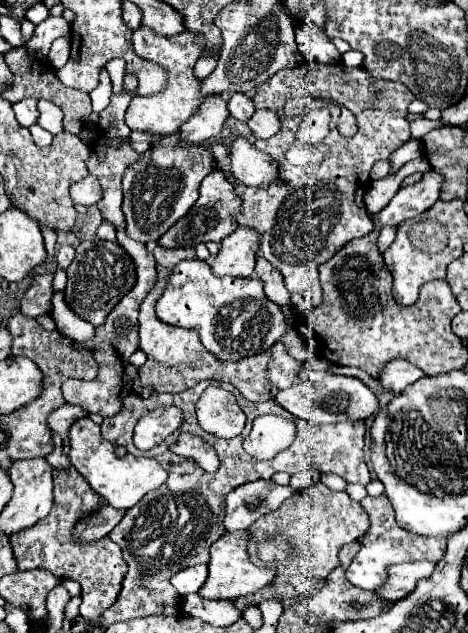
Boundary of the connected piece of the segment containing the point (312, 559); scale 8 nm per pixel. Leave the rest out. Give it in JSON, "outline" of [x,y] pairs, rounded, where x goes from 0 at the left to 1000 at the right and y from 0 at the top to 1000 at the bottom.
{"outline":[[[692,763],[662,766],[650,776],[632,776],[615,791],[607,791],[590,807],[551,820],[538,833],[530,833],[536,852],[556,856],[568,848],[603,845],[624,864],[624,883],[588,891],[590,908],[581,921],[560,927],[556,934],[513,943],[500,949],[500,959],[517,968],[534,956],[556,956],[568,946],[641,946],[662,943],[679,934],[679,921],[697,918],[705,902],[726,889],[722,870],[731,861],[765,855],[786,839],[786,814],[774,807],[774,798],[752,791],[739,779],[714,779]]]}

